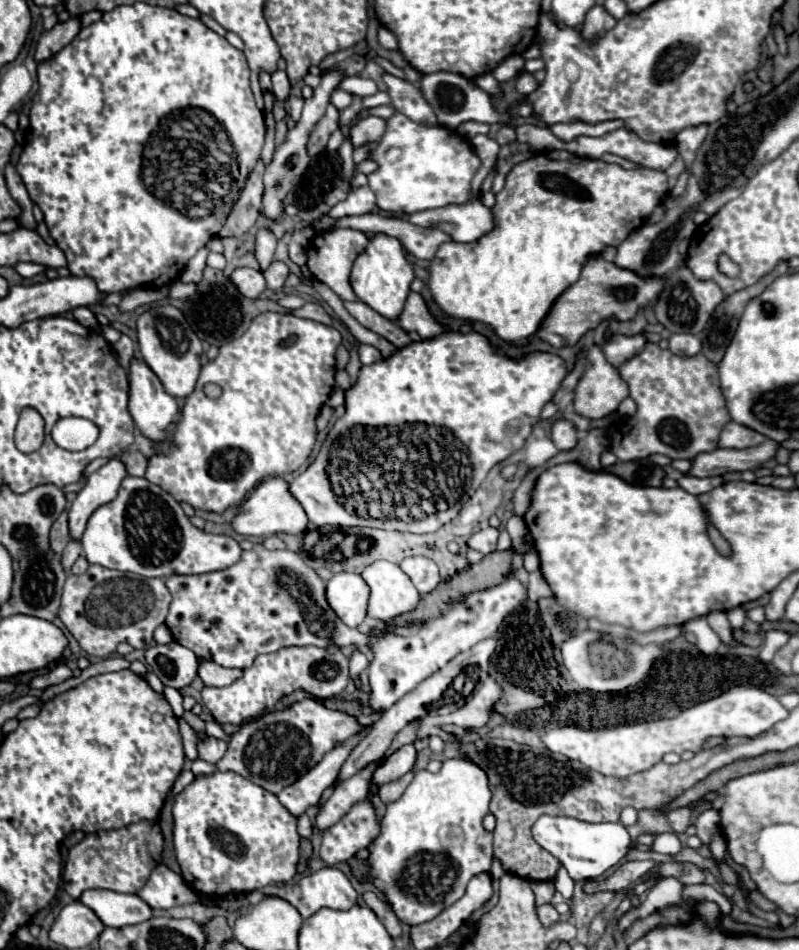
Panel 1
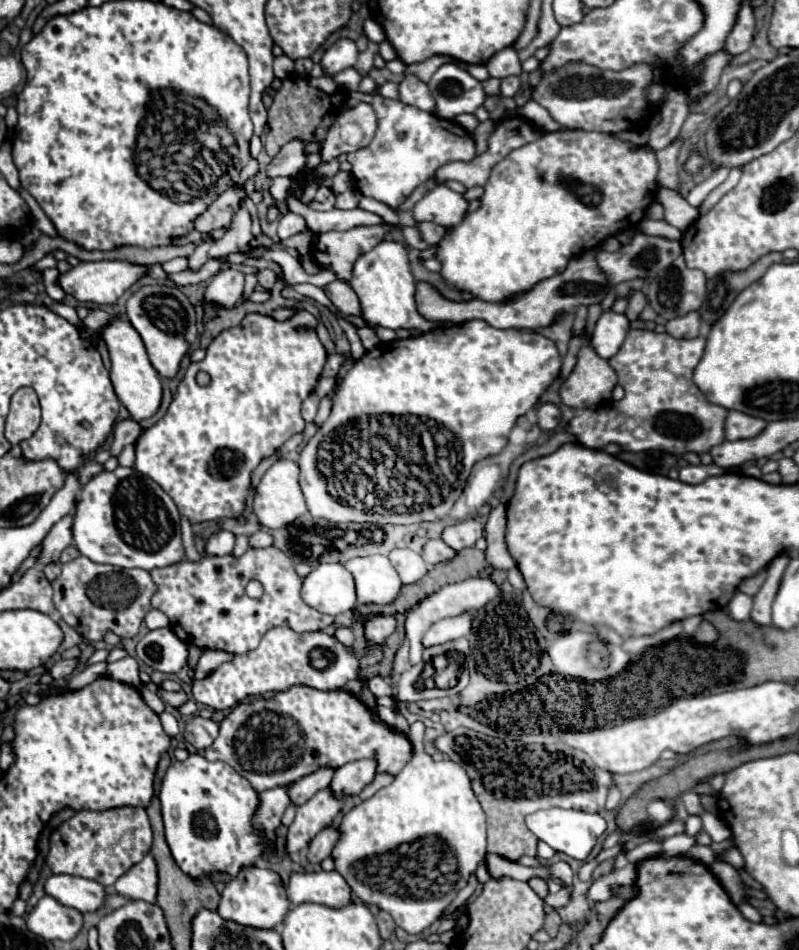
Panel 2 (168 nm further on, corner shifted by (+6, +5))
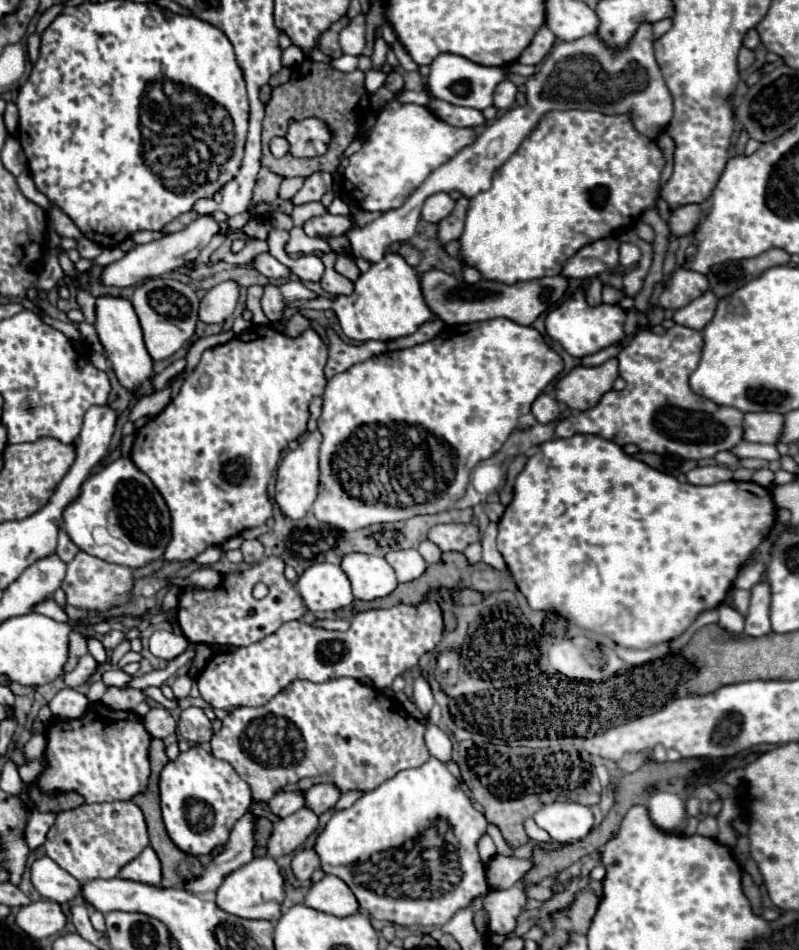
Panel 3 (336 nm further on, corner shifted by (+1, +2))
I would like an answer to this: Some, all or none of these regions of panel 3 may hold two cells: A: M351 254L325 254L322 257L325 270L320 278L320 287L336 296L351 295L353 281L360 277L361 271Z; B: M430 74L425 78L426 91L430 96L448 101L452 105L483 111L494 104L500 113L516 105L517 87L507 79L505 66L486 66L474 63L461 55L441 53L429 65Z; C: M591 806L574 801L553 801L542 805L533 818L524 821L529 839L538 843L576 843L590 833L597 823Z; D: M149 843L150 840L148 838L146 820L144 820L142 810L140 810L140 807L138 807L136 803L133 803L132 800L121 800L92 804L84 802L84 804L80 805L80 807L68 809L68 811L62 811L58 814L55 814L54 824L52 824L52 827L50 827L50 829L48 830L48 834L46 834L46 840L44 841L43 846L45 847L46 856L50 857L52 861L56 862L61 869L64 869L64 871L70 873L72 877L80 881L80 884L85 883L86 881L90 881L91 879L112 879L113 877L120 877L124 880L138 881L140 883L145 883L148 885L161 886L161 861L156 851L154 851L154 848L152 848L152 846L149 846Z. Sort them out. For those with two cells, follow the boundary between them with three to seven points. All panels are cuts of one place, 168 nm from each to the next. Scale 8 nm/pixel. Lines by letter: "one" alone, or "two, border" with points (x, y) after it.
A: two, border (336, 255), (333, 266), (352, 281)
B: two, border (506, 79), (493, 90), (493, 103)
C: two, border (533, 818), (542, 829), (552, 840)
D: two, border (148, 846), (132, 858), (117, 873), (117, 876)

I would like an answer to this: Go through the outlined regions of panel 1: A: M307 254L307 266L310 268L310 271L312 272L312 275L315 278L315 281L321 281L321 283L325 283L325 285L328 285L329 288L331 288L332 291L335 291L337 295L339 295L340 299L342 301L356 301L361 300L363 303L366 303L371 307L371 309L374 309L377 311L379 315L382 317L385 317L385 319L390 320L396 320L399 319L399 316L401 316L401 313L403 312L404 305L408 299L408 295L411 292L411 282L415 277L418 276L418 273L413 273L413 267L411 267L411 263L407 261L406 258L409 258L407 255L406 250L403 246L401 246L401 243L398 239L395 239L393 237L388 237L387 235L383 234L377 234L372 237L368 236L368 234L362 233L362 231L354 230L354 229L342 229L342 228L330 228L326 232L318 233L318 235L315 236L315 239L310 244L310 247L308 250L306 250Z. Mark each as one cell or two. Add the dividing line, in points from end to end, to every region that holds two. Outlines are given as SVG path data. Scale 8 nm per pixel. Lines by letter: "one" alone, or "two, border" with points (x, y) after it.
A: two, border (371, 237), (366, 246), (354, 259), (349, 273), (350, 286), (358, 299)

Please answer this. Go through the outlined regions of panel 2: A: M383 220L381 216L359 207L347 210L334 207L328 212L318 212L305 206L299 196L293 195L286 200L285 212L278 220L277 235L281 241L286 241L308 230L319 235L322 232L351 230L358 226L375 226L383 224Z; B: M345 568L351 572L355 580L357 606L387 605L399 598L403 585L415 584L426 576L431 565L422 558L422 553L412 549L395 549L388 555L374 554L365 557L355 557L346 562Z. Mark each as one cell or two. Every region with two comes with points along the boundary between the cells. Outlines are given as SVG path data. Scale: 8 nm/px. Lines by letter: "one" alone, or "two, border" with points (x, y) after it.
A: two, border (285, 210), (298, 213), (309, 229)
B: two, border (388, 555), (388, 560), (403, 584)

